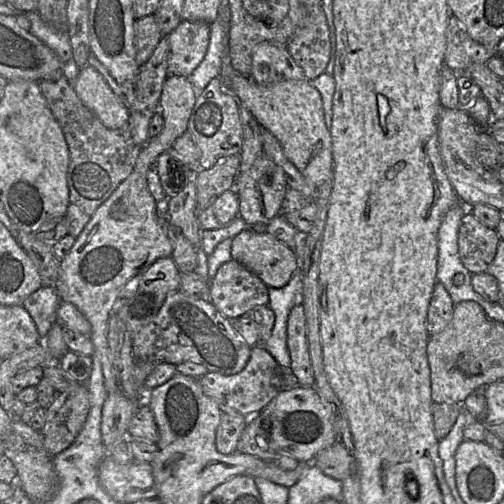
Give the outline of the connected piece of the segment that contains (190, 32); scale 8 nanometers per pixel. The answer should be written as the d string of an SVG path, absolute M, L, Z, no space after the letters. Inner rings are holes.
M181 19L168 38L167 75L190 77L206 54L210 39L210 24Z

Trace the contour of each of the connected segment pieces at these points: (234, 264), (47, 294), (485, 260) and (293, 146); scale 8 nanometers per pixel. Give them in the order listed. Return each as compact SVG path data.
M231 259L210 280L208 299L226 318L234 320L255 307L268 305L268 286L243 264Z
M44 285L23 301L22 306L32 317L41 338L46 337L52 325L58 322L59 304L57 291L53 287Z
M467 211L458 231L458 251L463 265L471 274L486 272L493 261L500 238Z
M236 71L231 82L230 91L235 95L239 103L250 110L258 123L277 138L286 157L309 182L319 188L327 180L333 180L331 135L324 121L321 95L309 80L280 80L262 86L254 82L251 77L243 76Z

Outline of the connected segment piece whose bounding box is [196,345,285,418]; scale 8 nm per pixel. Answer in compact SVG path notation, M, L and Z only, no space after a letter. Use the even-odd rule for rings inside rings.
M251 347L250 358L245 368L234 375L223 375L217 372L208 371L204 376L197 377L202 391L211 398L219 407L222 413L240 413L247 418L254 416L261 411L282 389L285 388L285 371L274 359L274 357L263 347Z

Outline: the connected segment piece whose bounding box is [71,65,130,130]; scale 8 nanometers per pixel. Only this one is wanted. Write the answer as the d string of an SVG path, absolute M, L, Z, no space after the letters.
M84 66L71 85L82 103L105 127L112 130L129 128L129 110L94 67Z

